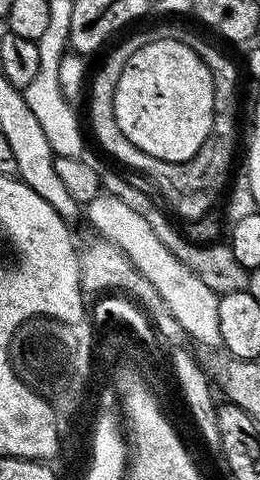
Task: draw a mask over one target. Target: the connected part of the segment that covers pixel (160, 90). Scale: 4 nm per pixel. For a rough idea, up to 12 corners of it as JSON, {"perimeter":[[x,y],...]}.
{"perimeter":[[180,40],[136,49],[120,133],[188,163],[214,120],[208,65]]}

